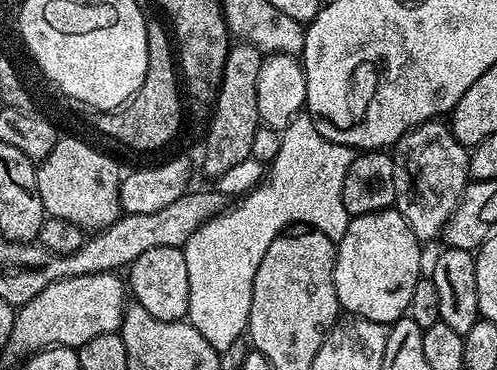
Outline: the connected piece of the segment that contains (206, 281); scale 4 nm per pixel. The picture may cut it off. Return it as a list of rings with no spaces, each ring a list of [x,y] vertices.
[[[299,114],[289,122],[288,127],[283,129],[280,140],[280,149],[276,152],[276,157],[272,160],[272,169],[268,172],[268,177],[241,202],[237,208],[229,207],[207,220],[198,230],[194,230],[194,234],[190,234],[188,241],[183,244],[184,257],[186,258],[186,274],[190,274],[190,302],[188,303],[187,323],[194,326],[194,330],[198,330],[198,334],[202,334],[202,338],[206,338],[206,342],[210,342],[210,346],[214,346],[214,350],[221,354],[227,354],[236,343],[248,331],[248,315],[250,314],[250,302],[252,301],[252,291],[254,290],[254,274],[258,274],[258,266],[262,262],[262,254],[266,254],[266,246],[270,246],[270,242],[274,242],[274,238],[285,231],[289,226],[307,226],[322,230],[322,234],[326,234],[332,241],[338,242],[346,234],[348,229],[349,215],[346,206],[342,202],[342,182],[346,182],[346,170],[350,170],[354,159],[353,149],[342,146],[338,142],[330,142],[320,133],[318,126],[307,114]]]

